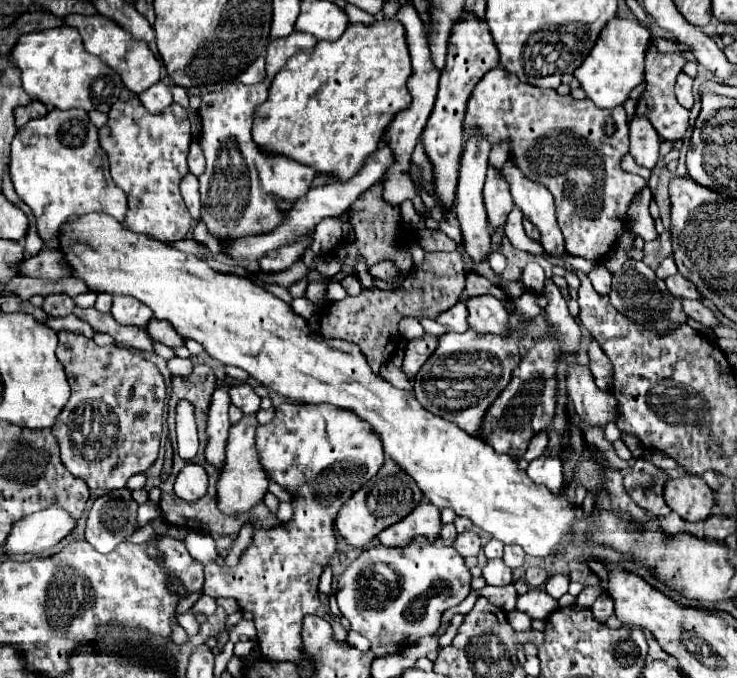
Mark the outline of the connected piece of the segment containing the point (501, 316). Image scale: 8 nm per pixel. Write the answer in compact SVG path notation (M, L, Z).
M483 295L483 297L471 297L467 301L469 311L469 327L477 333L493 333L493 335L505 335L509 327L509 311L503 305L503 301Z

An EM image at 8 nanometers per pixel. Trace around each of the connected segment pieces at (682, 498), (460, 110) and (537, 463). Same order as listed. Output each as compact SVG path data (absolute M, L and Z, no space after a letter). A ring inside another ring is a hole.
M699 475L669 479L663 489L665 503L685 521L703 521L711 515L715 495Z
M469 15L457 23L453 29L453 35L449 39L449 53L447 53L447 65L441 71L439 79L439 93L433 107L433 113L425 125L425 131L421 135L425 153L429 155L433 167L435 167L435 195L445 207L451 207L455 201L455 189L457 189L457 175L459 175L459 159L465 147L465 135L463 135L463 119L467 101L479 83L479 79L489 71L499 67L499 51L493 43L493 37L489 33L487 23L479 21L477 17Z
M539 457L527 467L531 481L545 485L551 493L561 493L563 487L563 463L559 457Z

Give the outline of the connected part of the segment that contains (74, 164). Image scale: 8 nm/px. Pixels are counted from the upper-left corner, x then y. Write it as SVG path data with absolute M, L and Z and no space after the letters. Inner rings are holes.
M51 109L45 117L29 121L23 129L15 133L11 143L11 165L9 165L11 181L17 197L29 205L35 217L37 235L41 237L47 249L61 249L61 227L69 223L71 217L79 217L85 213L109 213L123 223L127 215L127 195L113 183L109 175L109 165L103 149L97 143L97 127L89 121L85 109Z

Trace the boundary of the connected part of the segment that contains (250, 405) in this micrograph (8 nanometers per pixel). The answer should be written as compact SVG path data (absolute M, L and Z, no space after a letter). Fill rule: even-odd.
M241 383L241 385L233 385L231 387L231 401L233 405L237 405L245 415L255 415L259 411L259 395L255 393L255 389L249 383Z

